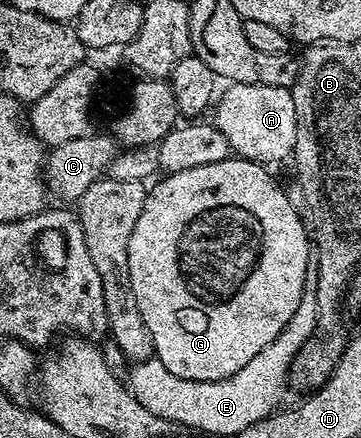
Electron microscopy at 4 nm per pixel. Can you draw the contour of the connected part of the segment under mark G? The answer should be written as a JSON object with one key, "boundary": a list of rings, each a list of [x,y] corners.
{"boundary":[[[230,155],[225,161],[207,163],[207,167],[191,167],[191,171],[162,176],[162,181],[154,189],[152,187],[148,190],[142,214],[135,223],[135,231],[131,231],[127,247],[131,291],[135,295],[139,315],[143,317],[143,323],[153,340],[154,354],[161,360],[163,367],[167,367],[171,375],[179,375],[179,379],[218,381],[235,375],[239,367],[247,367],[247,363],[251,363],[251,359],[255,359],[255,355],[259,355],[259,351],[263,351],[263,347],[267,347],[267,343],[271,343],[271,339],[275,339],[275,335],[279,335],[279,331],[287,327],[287,319],[297,313],[299,299],[306,296],[305,281],[309,277],[307,263],[311,259],[311,233],[290,194],[285,194],[280,183],[265,169],[268,168],[264,164]]]}

